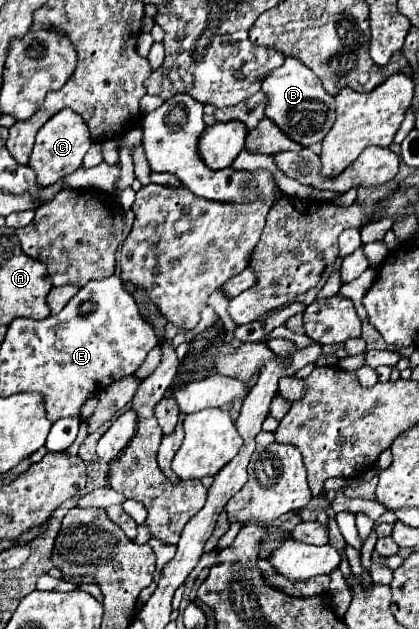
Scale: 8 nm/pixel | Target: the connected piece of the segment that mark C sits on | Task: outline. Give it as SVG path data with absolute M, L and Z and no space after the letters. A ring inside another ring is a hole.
M71 109L59 111L39 129L33 153L29 157L29 167L35 169L37 181L41 185L53 185L61 177L65 177L81 167L81 161L91 145L93 145L93 139L89 137L89 127L83 121L83 117Z

